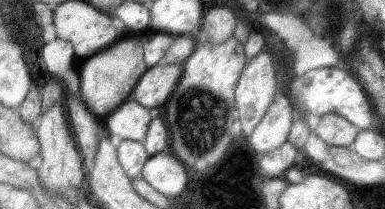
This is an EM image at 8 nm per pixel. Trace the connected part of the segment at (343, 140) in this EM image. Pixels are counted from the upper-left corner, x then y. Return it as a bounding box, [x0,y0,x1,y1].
[313,113,359,149]

